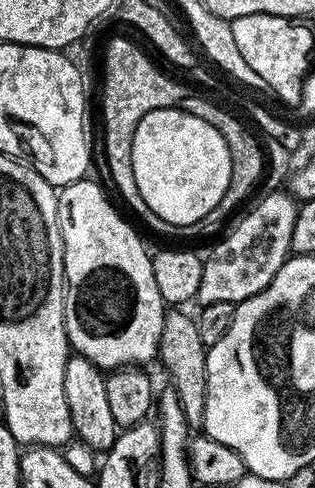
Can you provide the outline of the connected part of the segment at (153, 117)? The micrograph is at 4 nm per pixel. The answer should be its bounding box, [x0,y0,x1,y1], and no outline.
[131,107,231,230]

